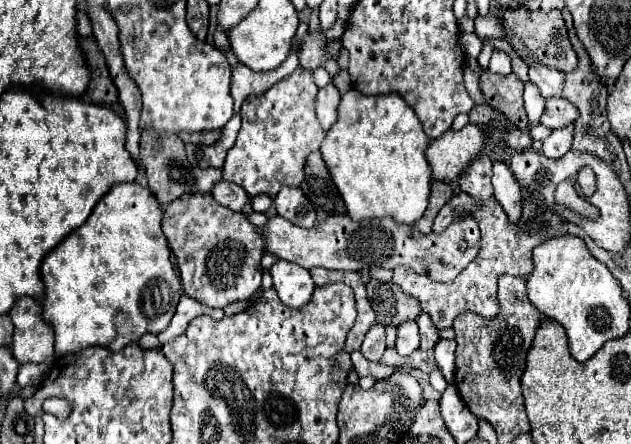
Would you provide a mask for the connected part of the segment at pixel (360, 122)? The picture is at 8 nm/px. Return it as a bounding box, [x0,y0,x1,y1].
[320,88,432,224]

